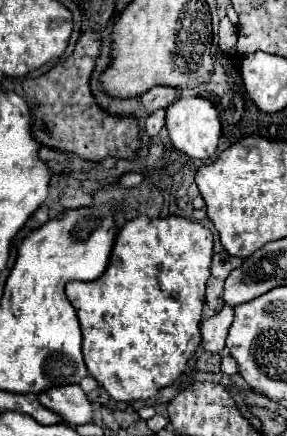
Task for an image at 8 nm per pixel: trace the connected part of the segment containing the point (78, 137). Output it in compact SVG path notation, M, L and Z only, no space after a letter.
M84 30L74 52L62 64L54 66L48 76L28 80L26 92L38 100L32 132L42 146L74 152L88 162L102 162L108 156L134 160L142 144L138 120L128 116L110 116L96 104L90 92L90 74L96 66L96 58L100 56L100 44L98 32Z

